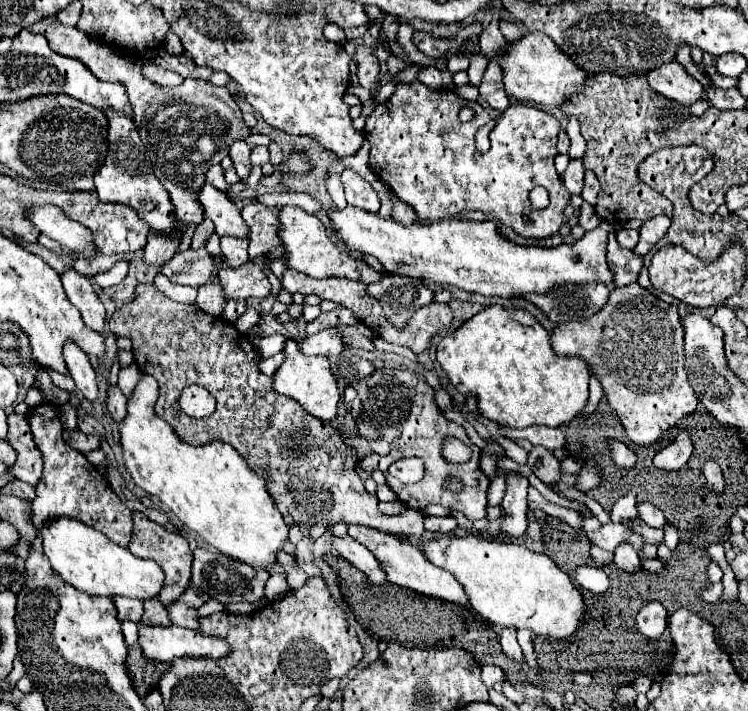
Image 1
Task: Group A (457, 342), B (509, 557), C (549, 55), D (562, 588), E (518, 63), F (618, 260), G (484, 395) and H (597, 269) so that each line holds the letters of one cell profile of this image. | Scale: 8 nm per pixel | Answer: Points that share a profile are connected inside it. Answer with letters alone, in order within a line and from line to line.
A G
B D
C E
F
H

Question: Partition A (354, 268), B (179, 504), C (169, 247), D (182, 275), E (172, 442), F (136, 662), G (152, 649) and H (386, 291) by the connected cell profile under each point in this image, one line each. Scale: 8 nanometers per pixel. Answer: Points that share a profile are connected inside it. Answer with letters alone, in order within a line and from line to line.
A
B E
C
D
F
G
H

